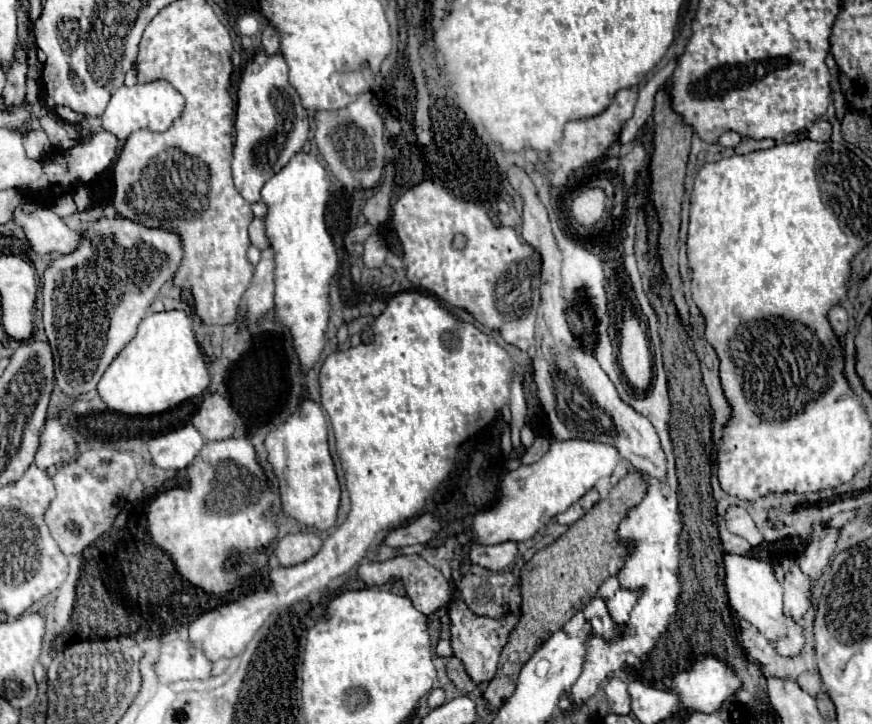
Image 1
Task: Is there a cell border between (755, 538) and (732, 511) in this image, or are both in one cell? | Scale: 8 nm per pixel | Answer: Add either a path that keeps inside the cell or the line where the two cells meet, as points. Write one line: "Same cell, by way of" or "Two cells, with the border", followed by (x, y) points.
Same cell, by way of (744, 518)

